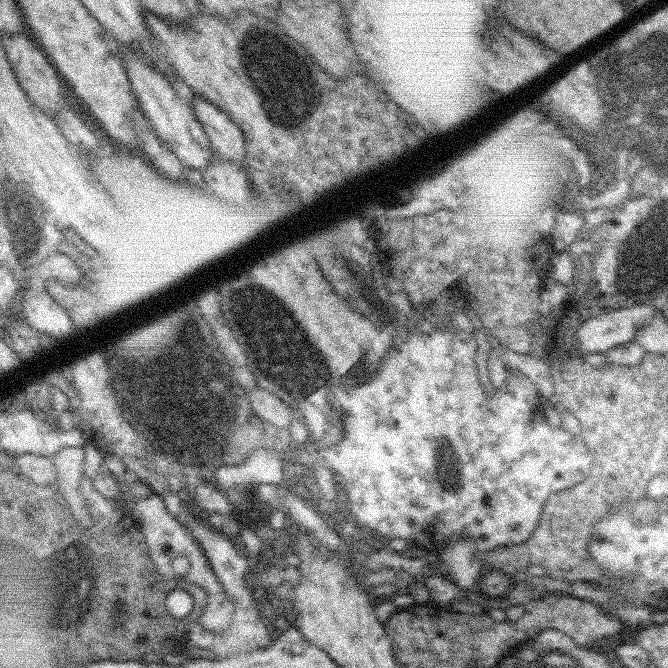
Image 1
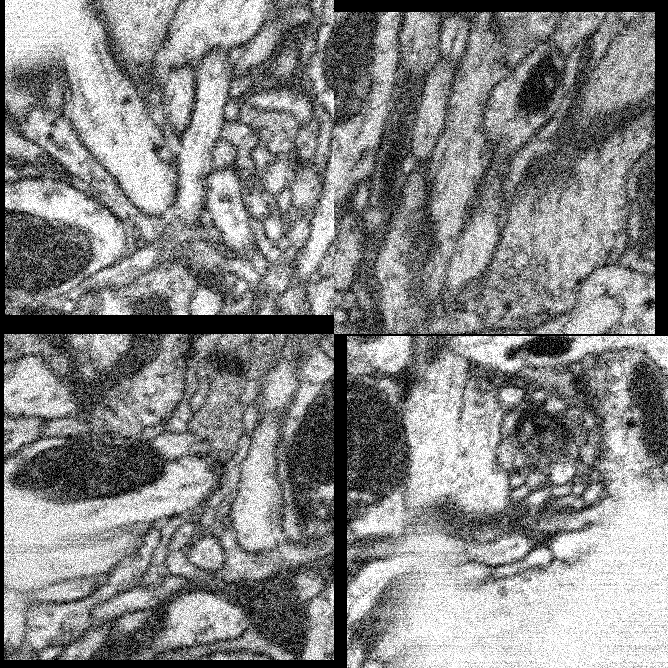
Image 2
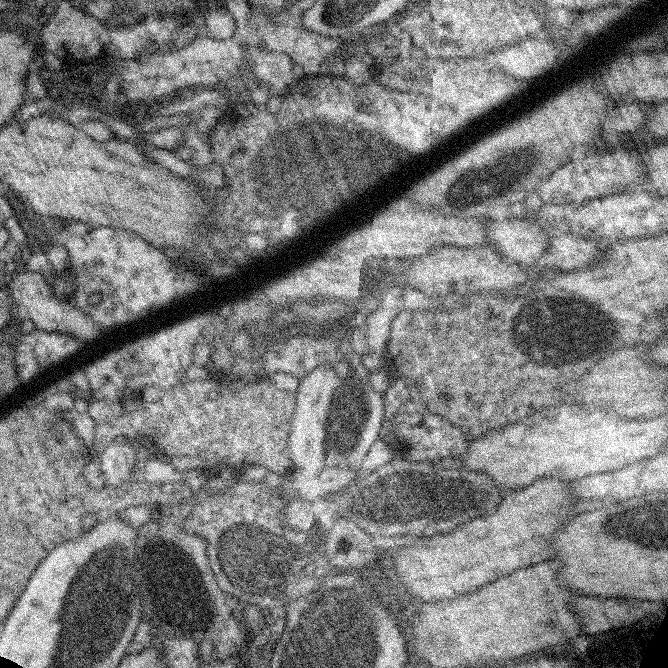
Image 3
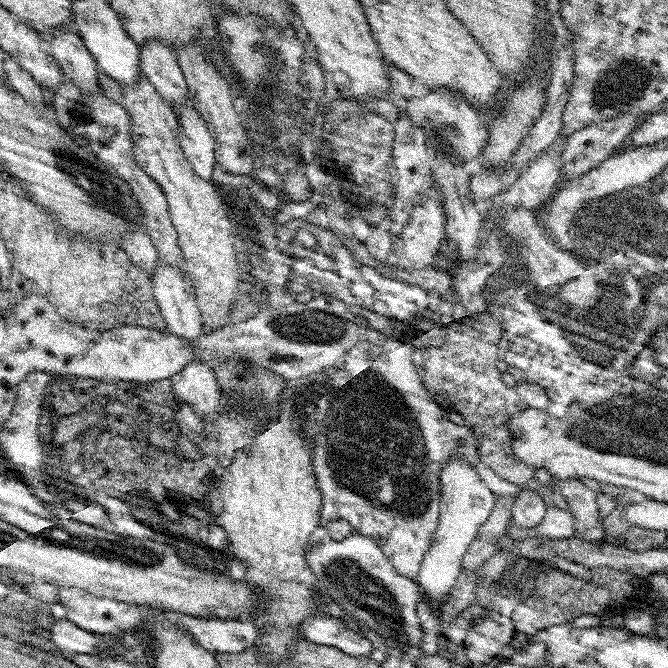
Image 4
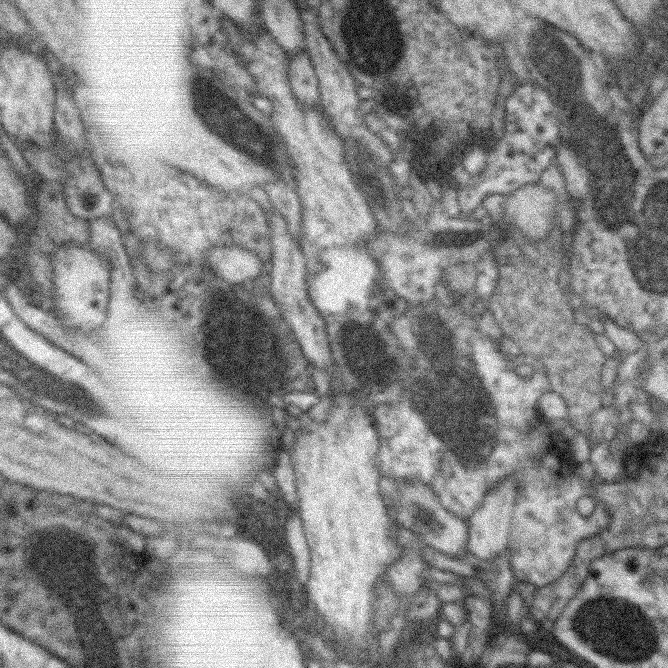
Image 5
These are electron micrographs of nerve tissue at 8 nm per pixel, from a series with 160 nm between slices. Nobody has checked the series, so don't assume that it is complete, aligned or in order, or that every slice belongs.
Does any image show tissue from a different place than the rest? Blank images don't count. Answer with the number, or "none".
none

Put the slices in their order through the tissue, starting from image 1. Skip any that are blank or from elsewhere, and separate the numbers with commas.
1, 3, 5, 4, 2

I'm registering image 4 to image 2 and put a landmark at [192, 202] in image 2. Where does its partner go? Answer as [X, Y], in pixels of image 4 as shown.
[453, 198]

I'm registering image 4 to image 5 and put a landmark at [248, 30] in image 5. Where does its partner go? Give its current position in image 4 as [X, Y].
[147, 119]

